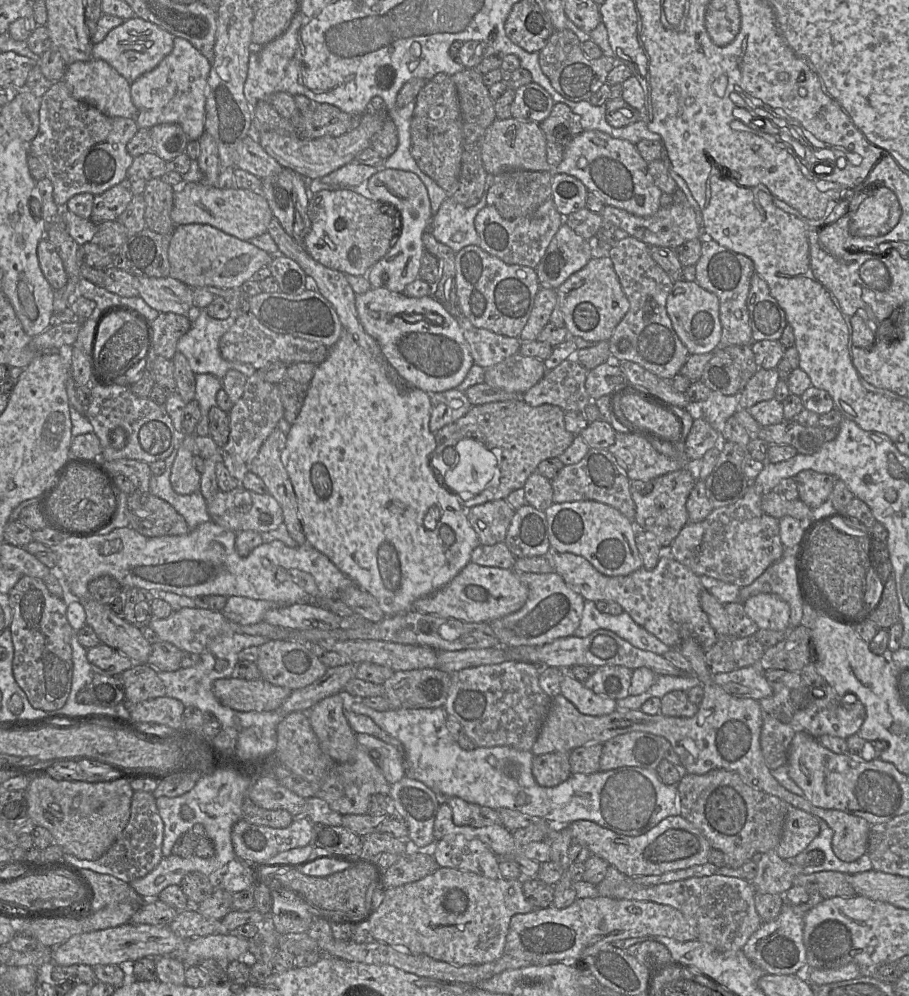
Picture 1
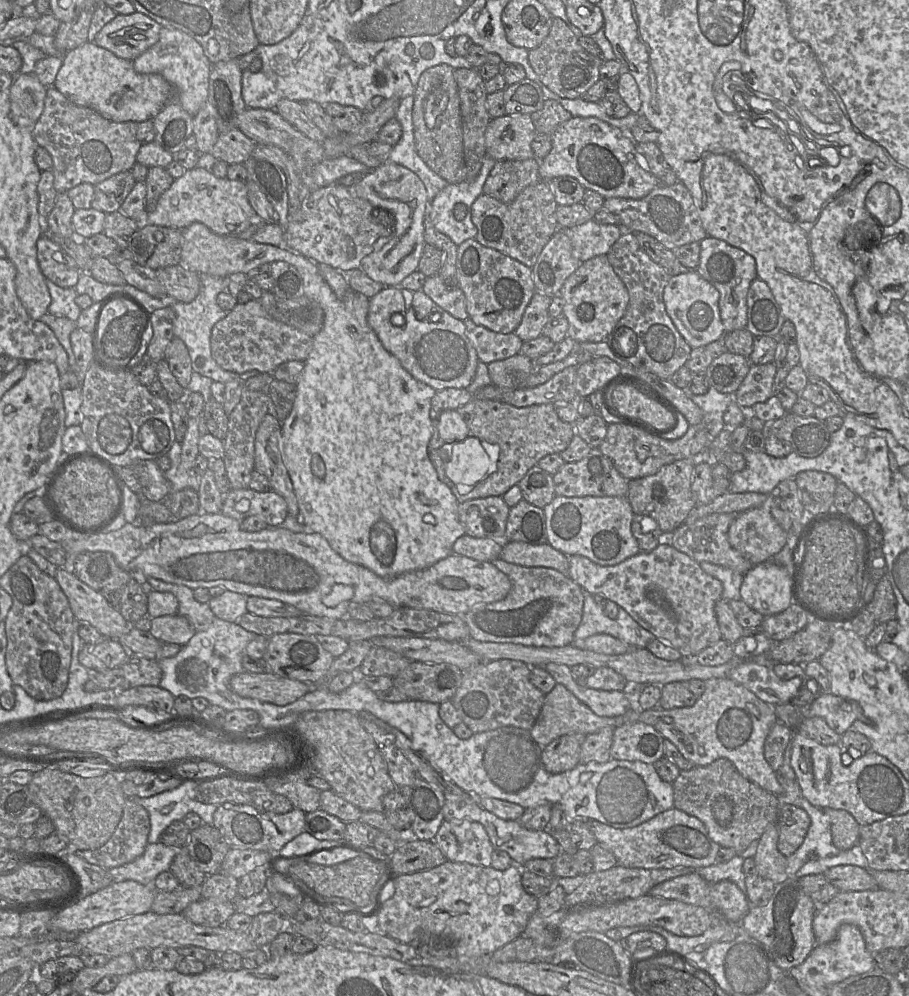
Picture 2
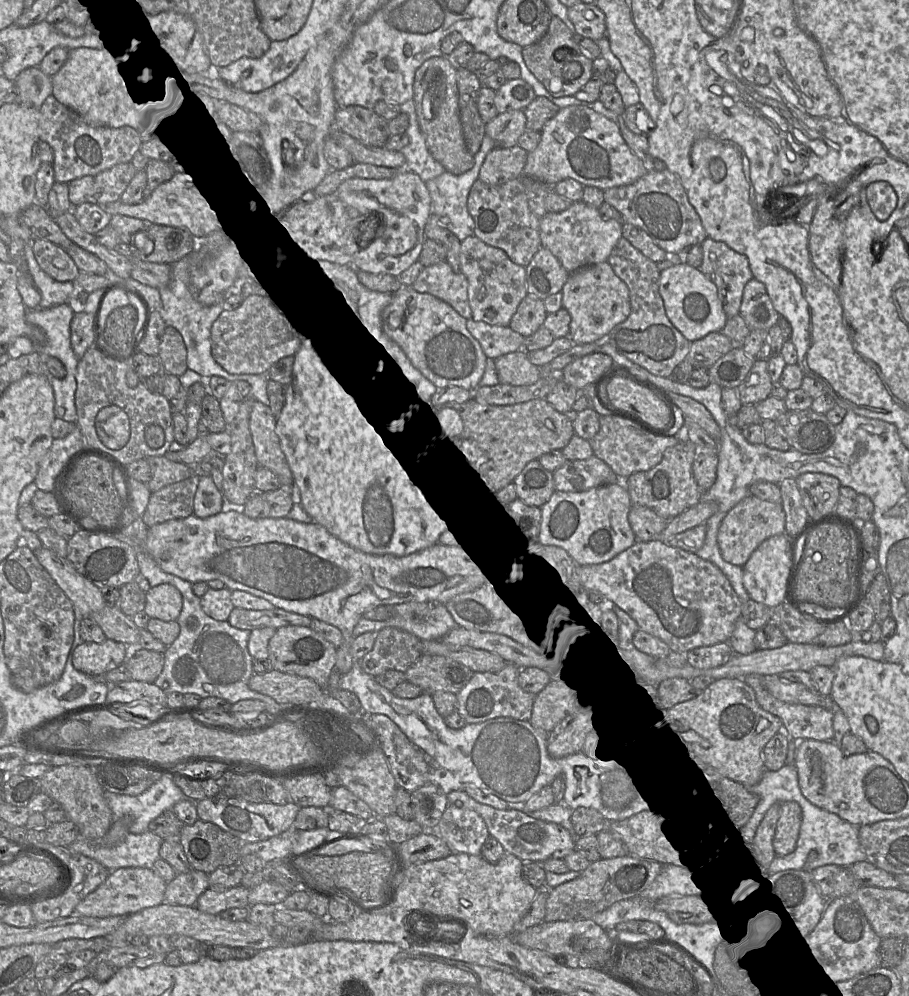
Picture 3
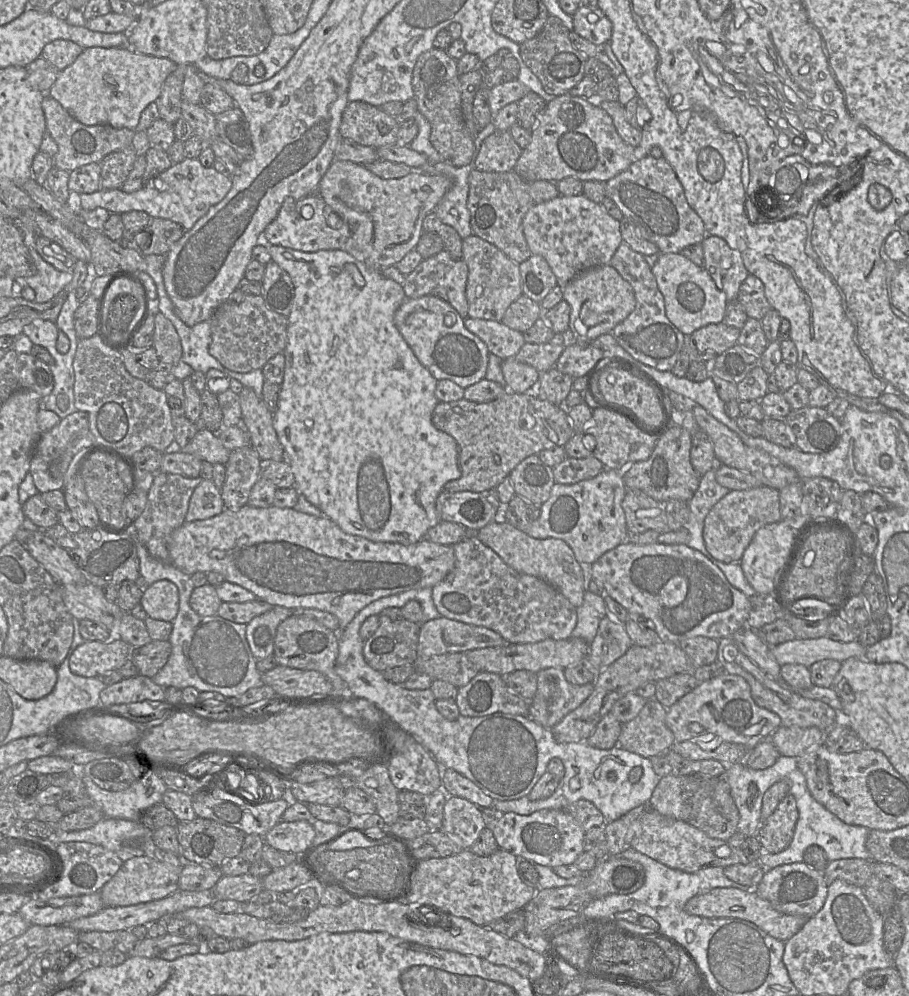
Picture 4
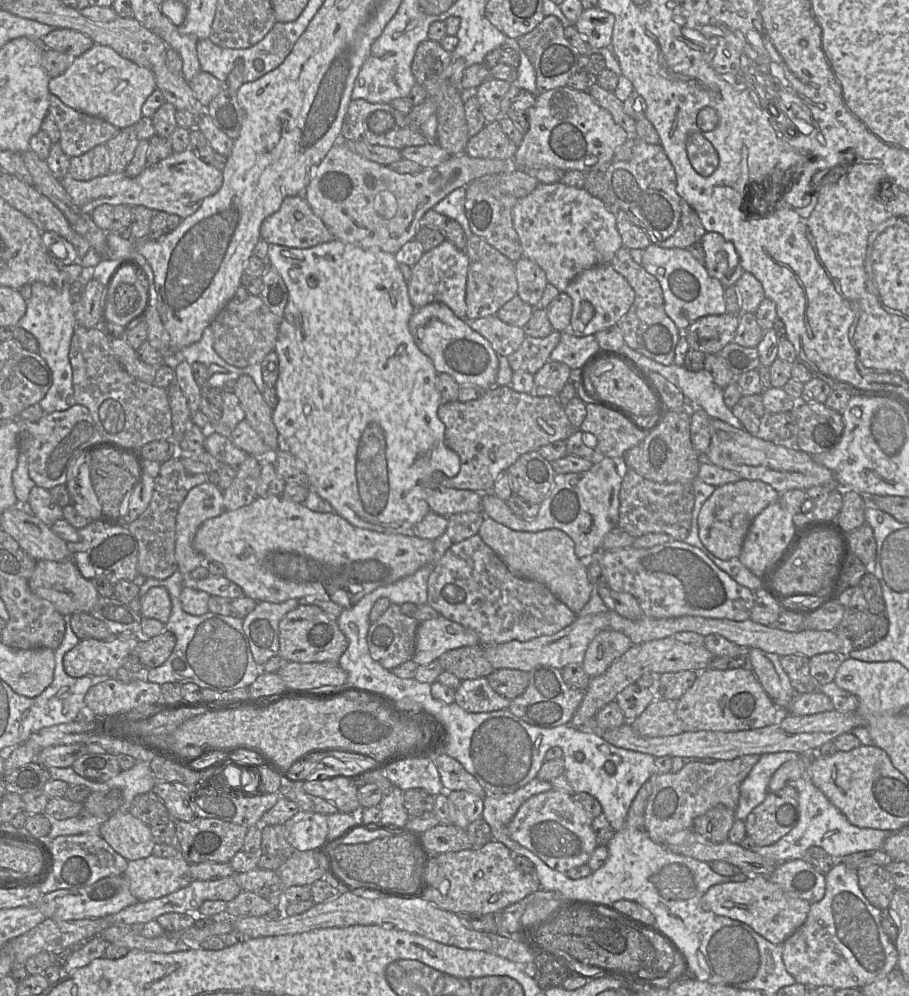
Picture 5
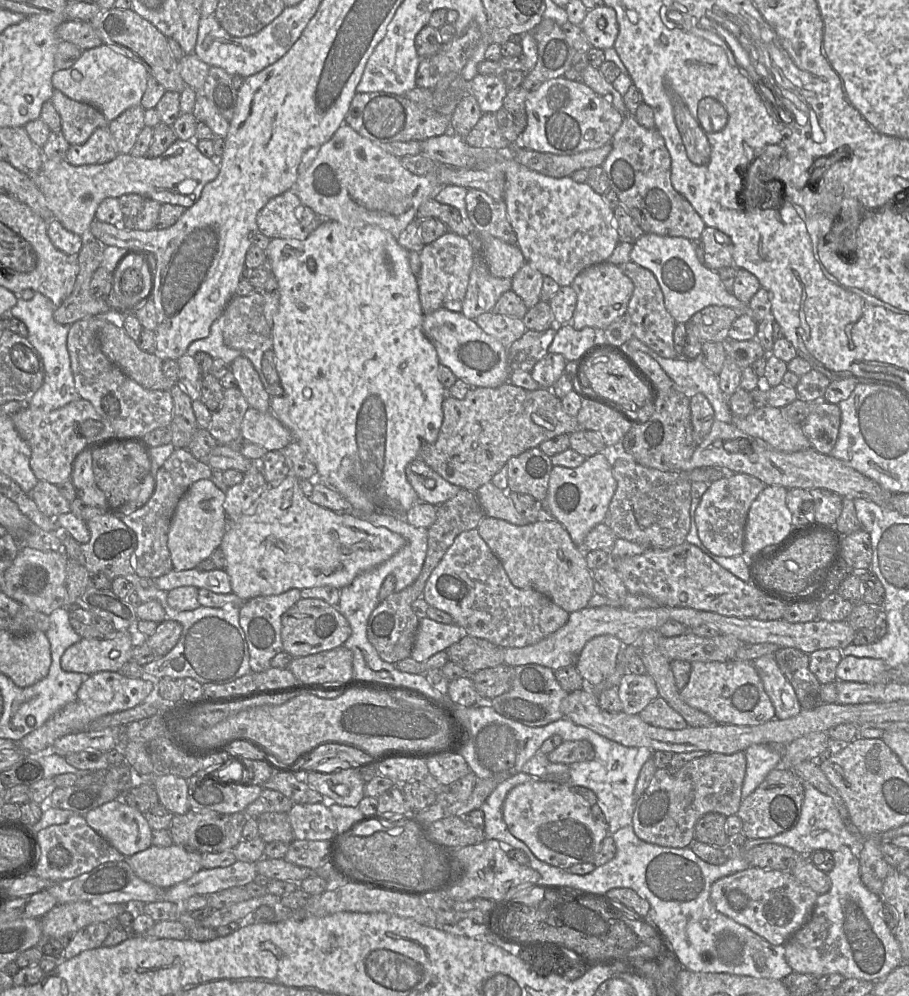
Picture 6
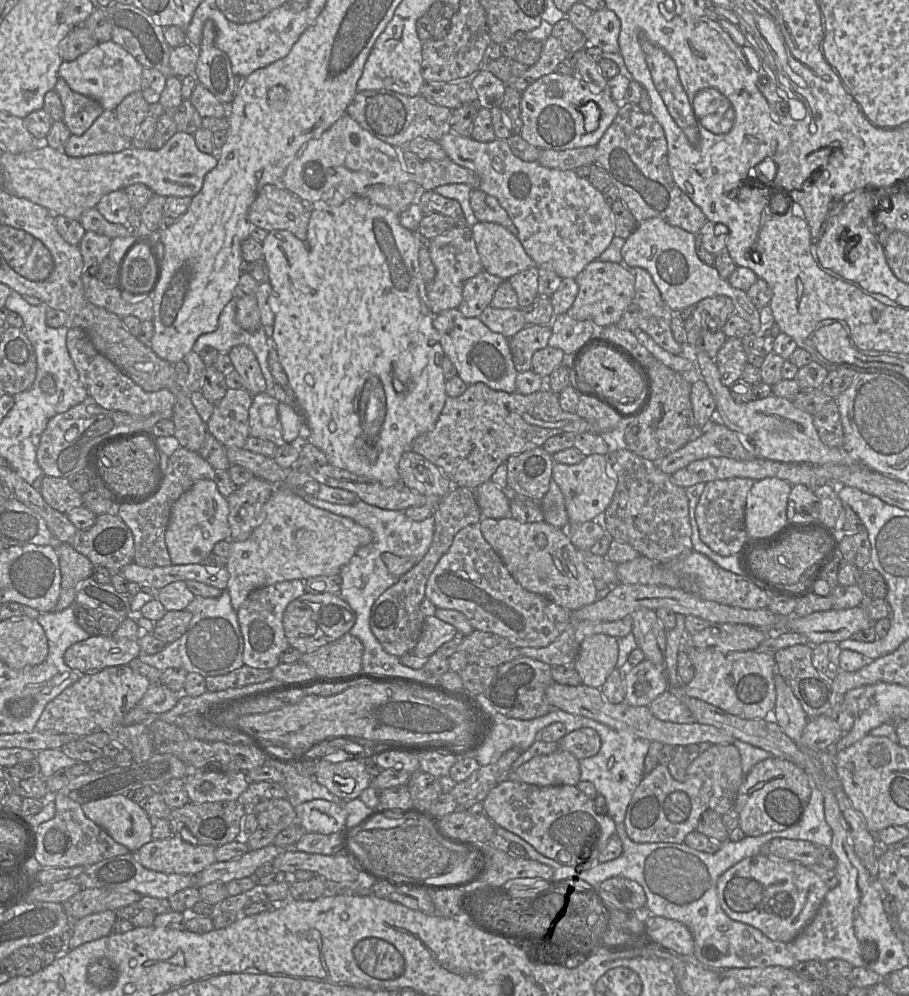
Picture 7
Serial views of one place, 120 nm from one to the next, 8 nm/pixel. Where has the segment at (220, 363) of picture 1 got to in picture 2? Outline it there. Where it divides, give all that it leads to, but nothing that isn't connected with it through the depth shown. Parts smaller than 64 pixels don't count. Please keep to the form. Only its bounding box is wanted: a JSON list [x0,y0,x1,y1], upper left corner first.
[171,275,260,384]

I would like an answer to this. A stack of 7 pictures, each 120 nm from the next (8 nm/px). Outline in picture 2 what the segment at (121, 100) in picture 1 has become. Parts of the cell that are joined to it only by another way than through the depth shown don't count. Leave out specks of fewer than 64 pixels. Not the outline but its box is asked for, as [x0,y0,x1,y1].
[53,41,174,123]

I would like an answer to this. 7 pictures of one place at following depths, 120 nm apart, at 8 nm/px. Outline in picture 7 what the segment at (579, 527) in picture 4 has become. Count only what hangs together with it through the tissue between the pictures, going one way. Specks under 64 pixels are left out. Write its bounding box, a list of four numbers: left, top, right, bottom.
[474,455,617,524]

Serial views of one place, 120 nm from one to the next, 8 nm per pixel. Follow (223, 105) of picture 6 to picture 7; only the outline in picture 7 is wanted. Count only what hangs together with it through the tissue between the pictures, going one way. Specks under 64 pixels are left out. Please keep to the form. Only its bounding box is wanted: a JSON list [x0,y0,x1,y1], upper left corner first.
[194,21,234,107]

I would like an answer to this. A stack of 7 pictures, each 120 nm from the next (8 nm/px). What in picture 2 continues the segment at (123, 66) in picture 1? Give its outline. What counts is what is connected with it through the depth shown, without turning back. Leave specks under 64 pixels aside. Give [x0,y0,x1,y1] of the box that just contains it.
[94,11,162,61]

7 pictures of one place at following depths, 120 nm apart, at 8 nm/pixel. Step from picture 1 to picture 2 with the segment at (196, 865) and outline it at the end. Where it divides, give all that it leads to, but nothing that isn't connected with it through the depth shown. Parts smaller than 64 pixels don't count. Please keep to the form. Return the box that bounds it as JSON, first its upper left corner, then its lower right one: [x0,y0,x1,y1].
[108,842,178,885]

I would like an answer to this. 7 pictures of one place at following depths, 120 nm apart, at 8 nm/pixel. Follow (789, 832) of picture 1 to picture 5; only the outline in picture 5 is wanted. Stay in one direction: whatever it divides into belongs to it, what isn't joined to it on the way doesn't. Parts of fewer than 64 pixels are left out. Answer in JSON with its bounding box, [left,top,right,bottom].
[744,784,798,846]

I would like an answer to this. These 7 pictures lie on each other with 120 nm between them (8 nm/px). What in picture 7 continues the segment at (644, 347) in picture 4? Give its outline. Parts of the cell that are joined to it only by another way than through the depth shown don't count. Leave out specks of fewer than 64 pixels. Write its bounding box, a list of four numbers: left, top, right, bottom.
[629,267,683,354]

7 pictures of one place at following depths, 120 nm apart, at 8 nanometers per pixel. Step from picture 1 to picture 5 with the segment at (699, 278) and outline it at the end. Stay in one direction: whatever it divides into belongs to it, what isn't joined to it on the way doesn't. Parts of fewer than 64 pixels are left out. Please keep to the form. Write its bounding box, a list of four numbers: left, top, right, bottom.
[701,232,744,287]

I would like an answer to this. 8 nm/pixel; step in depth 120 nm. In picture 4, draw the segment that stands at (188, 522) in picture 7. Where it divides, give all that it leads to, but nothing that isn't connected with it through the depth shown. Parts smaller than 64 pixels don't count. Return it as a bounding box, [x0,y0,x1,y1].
[185,479,224,522]

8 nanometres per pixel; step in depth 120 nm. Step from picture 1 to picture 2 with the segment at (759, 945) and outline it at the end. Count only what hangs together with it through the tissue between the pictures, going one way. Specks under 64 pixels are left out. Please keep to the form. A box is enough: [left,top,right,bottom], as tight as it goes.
[741,877,818,971]

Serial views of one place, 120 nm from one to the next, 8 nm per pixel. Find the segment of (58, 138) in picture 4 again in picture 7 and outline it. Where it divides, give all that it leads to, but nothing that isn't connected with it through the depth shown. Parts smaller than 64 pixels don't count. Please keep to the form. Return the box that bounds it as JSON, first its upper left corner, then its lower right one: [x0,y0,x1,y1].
[55,77,104,135]

